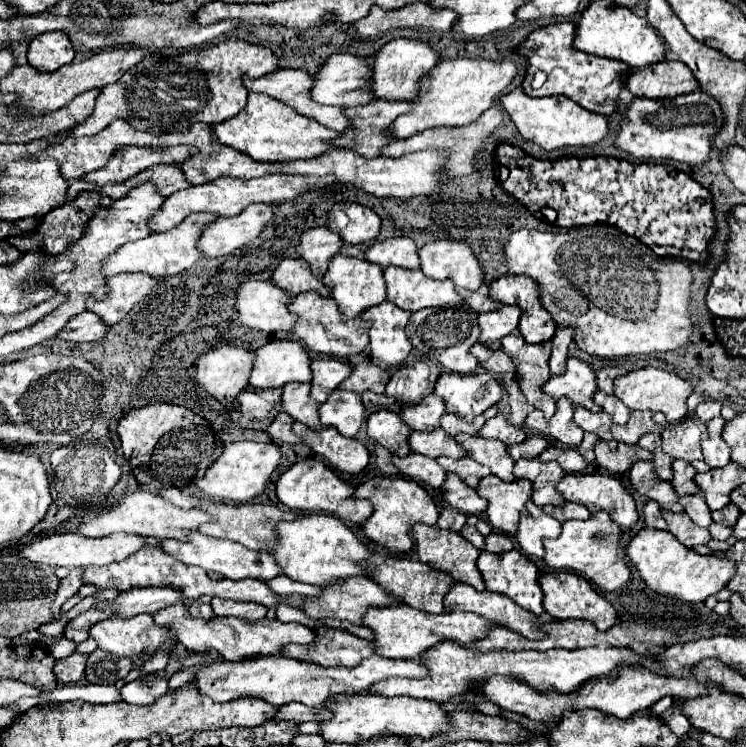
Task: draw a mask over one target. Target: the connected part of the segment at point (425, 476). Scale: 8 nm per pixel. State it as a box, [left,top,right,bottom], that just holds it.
[392,453,446,487]

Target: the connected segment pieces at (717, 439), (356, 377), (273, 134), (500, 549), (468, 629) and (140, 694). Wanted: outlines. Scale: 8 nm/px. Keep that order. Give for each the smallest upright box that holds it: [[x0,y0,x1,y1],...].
[[702,417,730,467],[340,363,392,393],[214,93,340,161],[486,533,514,553],[364,605,494,659],[122,673,168,705]]

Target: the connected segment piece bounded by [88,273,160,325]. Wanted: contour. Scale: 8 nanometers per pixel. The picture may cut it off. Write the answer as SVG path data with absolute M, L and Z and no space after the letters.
M144 273L114 275L108 279L108 299L88 299L88 309L100 315L106 325L116 325L136 303L140 303L146 295L150 295L150 291L154 291L156 283L160 283L160 279Z

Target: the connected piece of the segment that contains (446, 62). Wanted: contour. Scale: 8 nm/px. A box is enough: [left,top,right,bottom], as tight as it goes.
[392,59,516,139]

